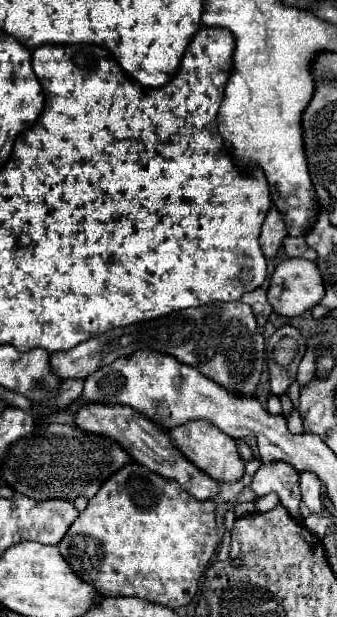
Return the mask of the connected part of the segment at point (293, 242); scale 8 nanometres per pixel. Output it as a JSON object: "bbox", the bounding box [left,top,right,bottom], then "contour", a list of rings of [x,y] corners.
{"bbox":[283,236,317,260],"contour":[[[287,236],[283,240],[283,248],[287,252],[287,256],[291,258],[307,258],[307,260],[317,260],[317,252],[313,248],[307,246],[305,238],[293,238],[293,236]]]}

